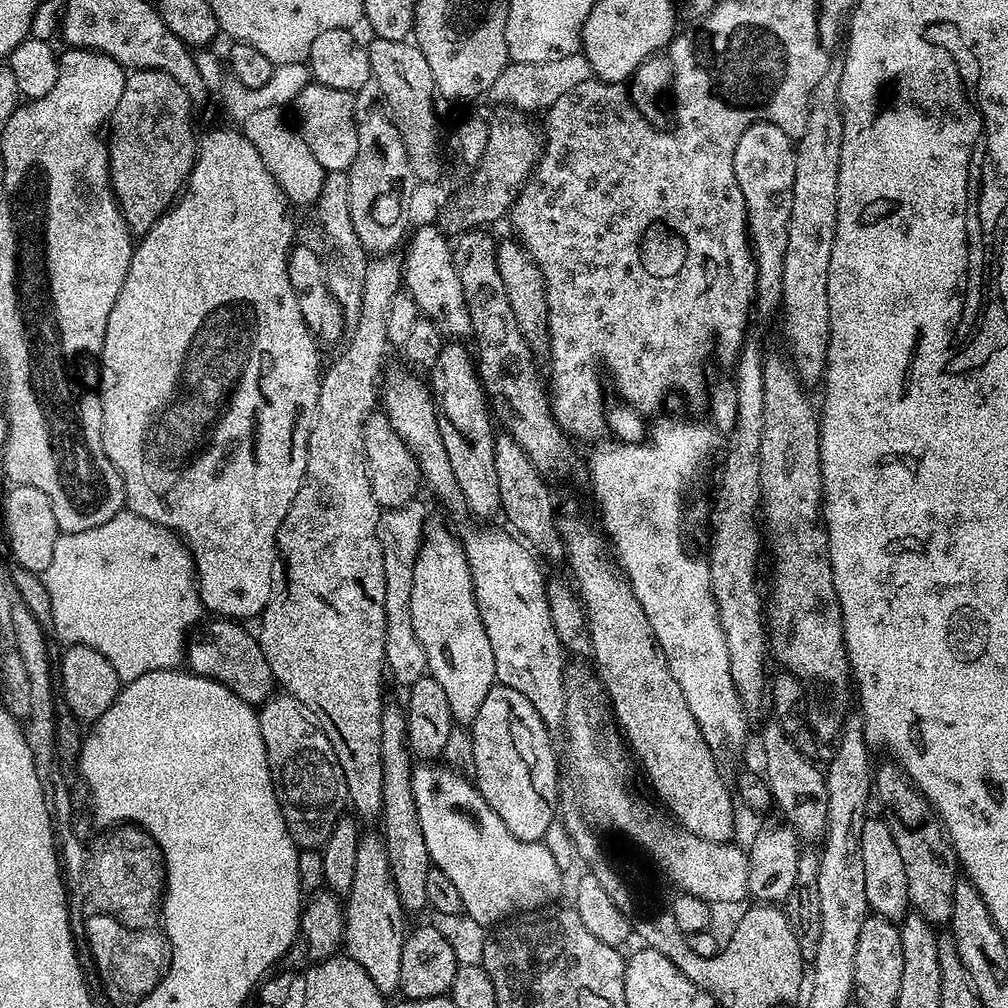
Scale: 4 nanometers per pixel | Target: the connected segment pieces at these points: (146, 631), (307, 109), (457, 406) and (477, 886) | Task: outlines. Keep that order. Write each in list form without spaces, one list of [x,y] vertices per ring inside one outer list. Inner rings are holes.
[[[121,510],[117,516],[110,518],[110,522],[102,522],[102,526],[94,526],[81,532],[65,532],[59,536],[54,542],[54,558],[50,558],[50,566],[42,574],[42,579],[46,594],[50,594],[50,610],[54,610],[54,626],[51,631],[61,640],[61,645],[81,644],[98,650],[98,654],[102,654],[102,658],[106,658],[106,662],[114,666],[114,674],[118,674],[122,682],[142,678],[142,674],[179,669],[186,656],[186,641],[193,629],[201,623],[200,615],[205,615],[206,612],[204,603],[200,601],[192,554],[187,544],[177,533],[169,532],[167,528],[127,510]]]
[[[309,82],[302,94],[294,101],[298,131],[306,146],[310,146],[314,158],[323,166],[325,173],[347,173],[348,167],[354,162],[354,154],[358,154],[358,115],[352,105],[353,93],[334,90],[334,86],[326,86]]]
[[[448,342],[443,345],[436,359],[436,365],[430,370],[430,391],[434,397],[436,411],[440,422],[441,431],[451,434],[459,440],[464,449],[452,453],[450,470],[454,470],[454,479],[458,481],[458,490],[462,490],[465,509],[477,516],[477,521],[488,522],[492,515],[500,512],[500,495],[498,494],[498,470],[494,470],[494,446],[497,433],[492,432],[494,416],[490,411],[490,404],[486,399],[484,385],[480,383],[478,369],[474,363],[471,351],[463,348],[463,343]]]
[[[420,762],[412,769],[412,789],[414,806],[418,806],[418,826],[422,826],[422,838],[426,838],[426,850],[432,863],[458,886],[464,912],[474,918],[474,922],[495,926],[517,914],[540,910],[557,901],[554,899],[562,890],[564,872],[558,868],[547,843],[522,842],[514,838],[514,834],[506,830],[506,822],[490,810],[486,798],[482,798],[467,775],[440,762]]]

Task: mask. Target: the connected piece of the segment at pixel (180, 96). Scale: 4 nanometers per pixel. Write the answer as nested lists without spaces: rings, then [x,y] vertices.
[[[152,68],[136,70],[125,79],[122,98],[114,106],[110,123],[106,128],[108,145],[108,176],[112,179],[112,193],[116,195],[116,205],[128,231],[143,234],[158,222],[163,212],[176,203],[184,190],[184,185],[196,161],[197,133],[192,133],[192,120],[188,117],[190,101],[184,88],[165,72],[155,72]]]

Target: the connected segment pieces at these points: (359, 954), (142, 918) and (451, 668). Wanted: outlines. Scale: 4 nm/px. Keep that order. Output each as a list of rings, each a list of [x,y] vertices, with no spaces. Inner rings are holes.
[[[361,835],[358,859],[354,865],[354,886],[346,893],[342,948],[348,959],[358,962],[358,966],[370,974],[370,982],[385,994],[395,993],[400,986],[402,946],[406,935],[404,919],[406,913],[398,902],[398,890],[394,890],[383,835]]]
[[[122,822],[107,827],[87,853],[87,895],[99,913],[115,916],[127,929],[153,929],[160,920],[166,890],[166,861],[161,848],[140,825]]]
[[[429,523],[424,529],[424,543],[414,562],[410,622],[414,622],[414,634],[418,634],[418,642],[426,650],[427,675],[435,678],[446,693],[453,721],[460,726],[471,725],[482,702],[486,702],[486,694],[497,683],[494,652],[490,650],[490,638],[486,638],[486,626],[482,626],[478,614],[464,545],[457,533],[444,524]]]

